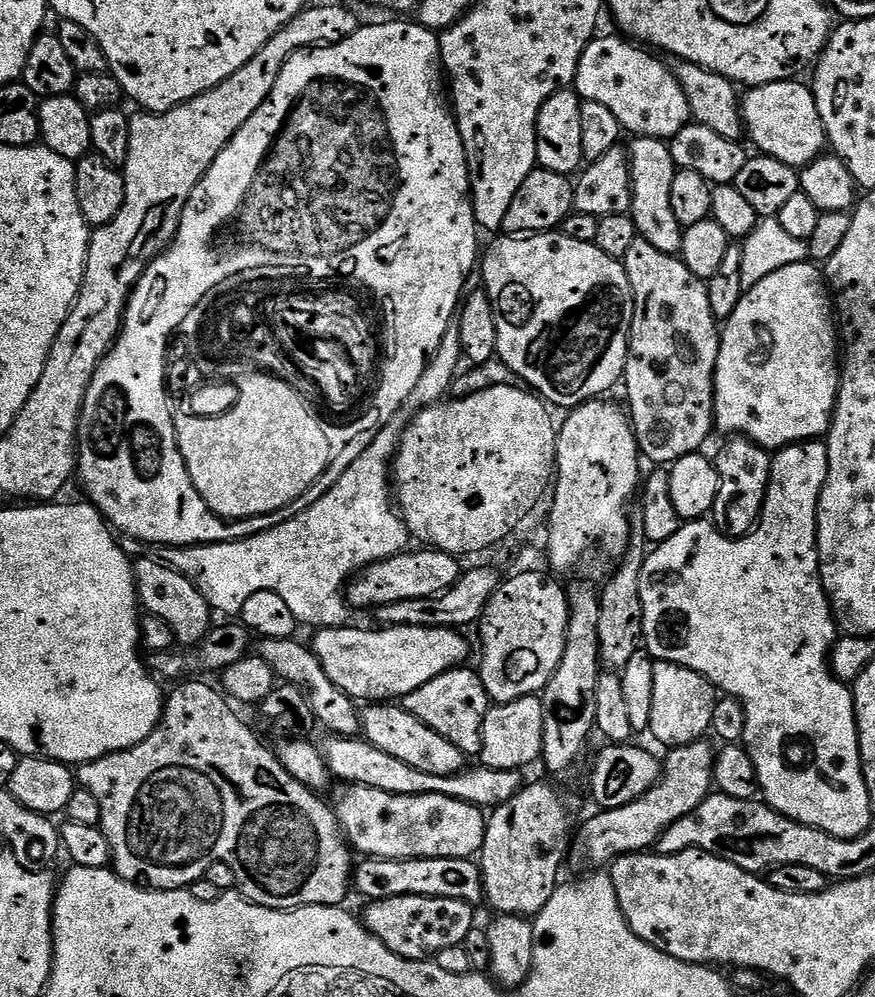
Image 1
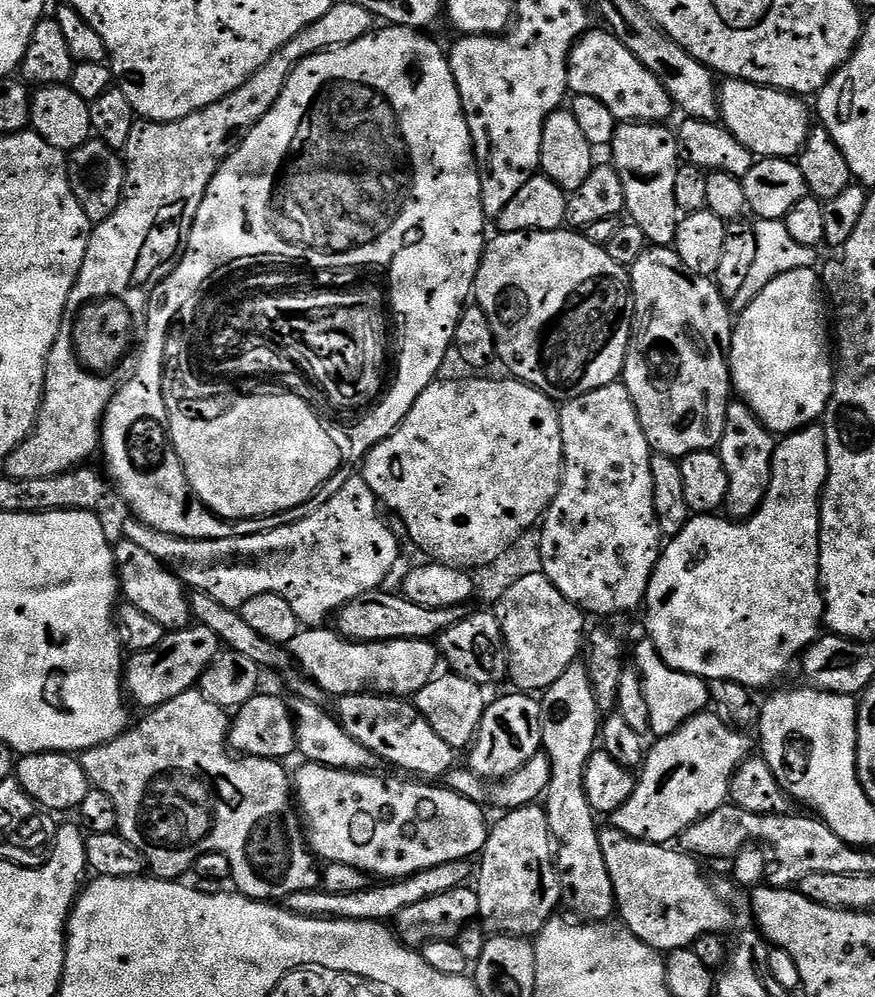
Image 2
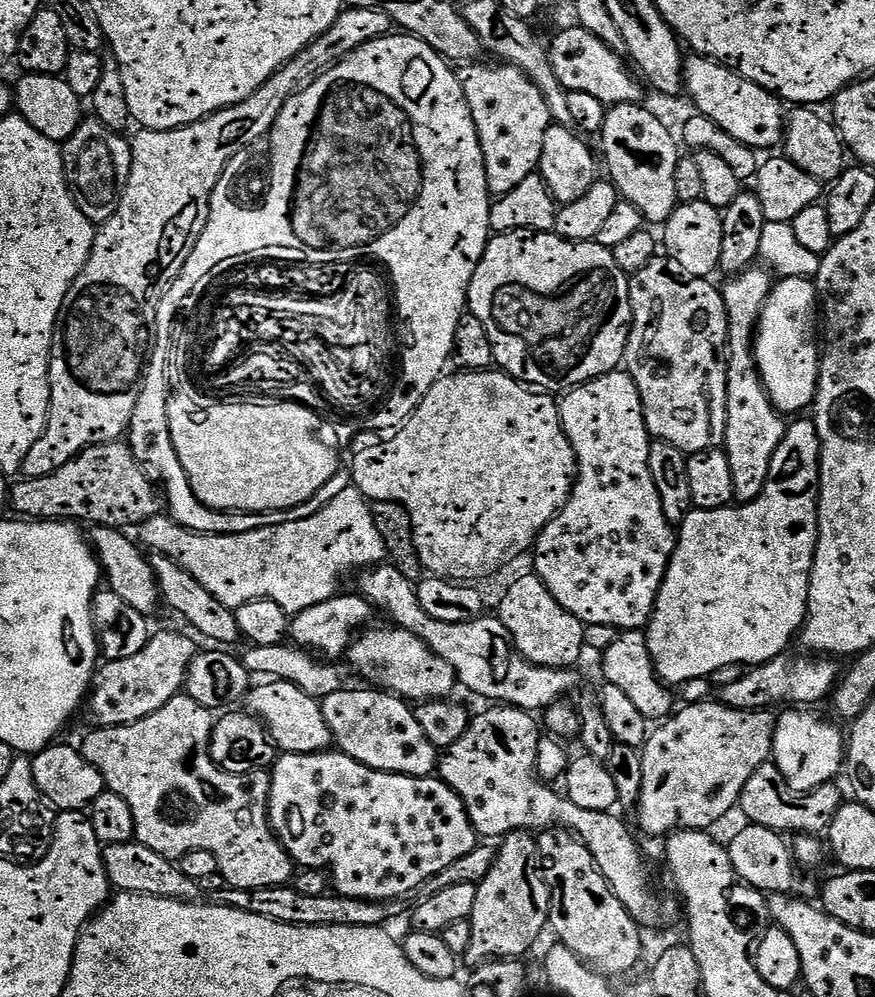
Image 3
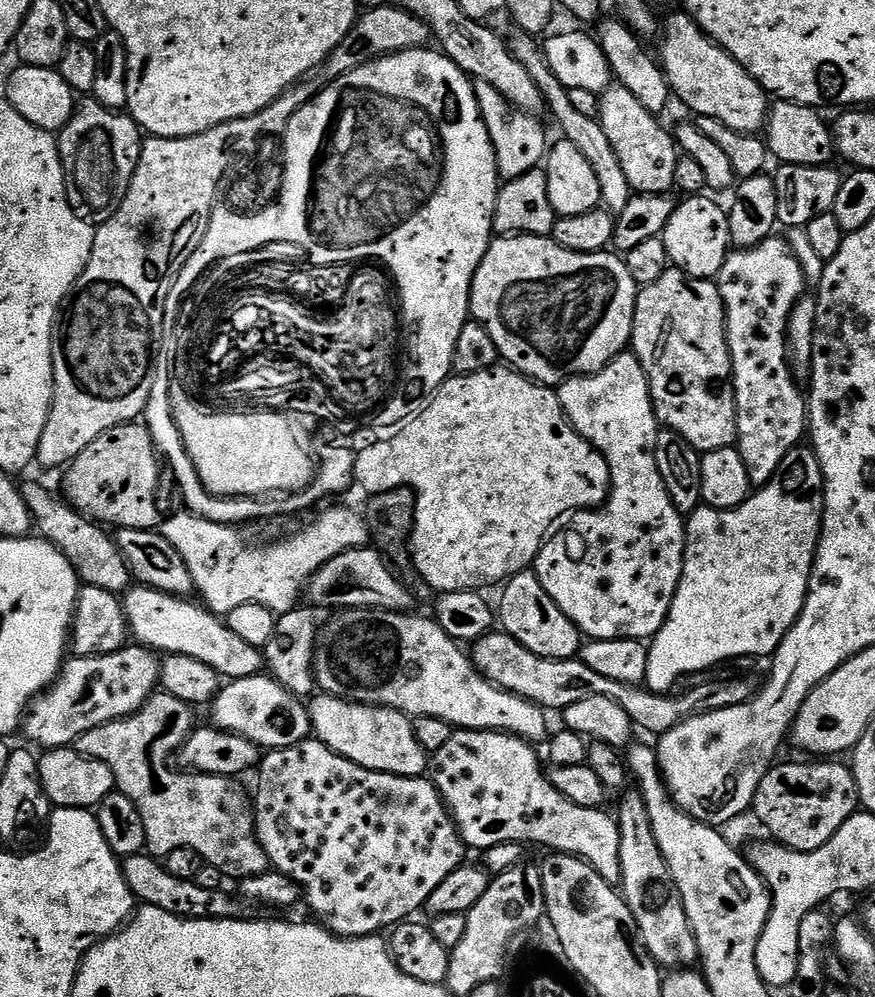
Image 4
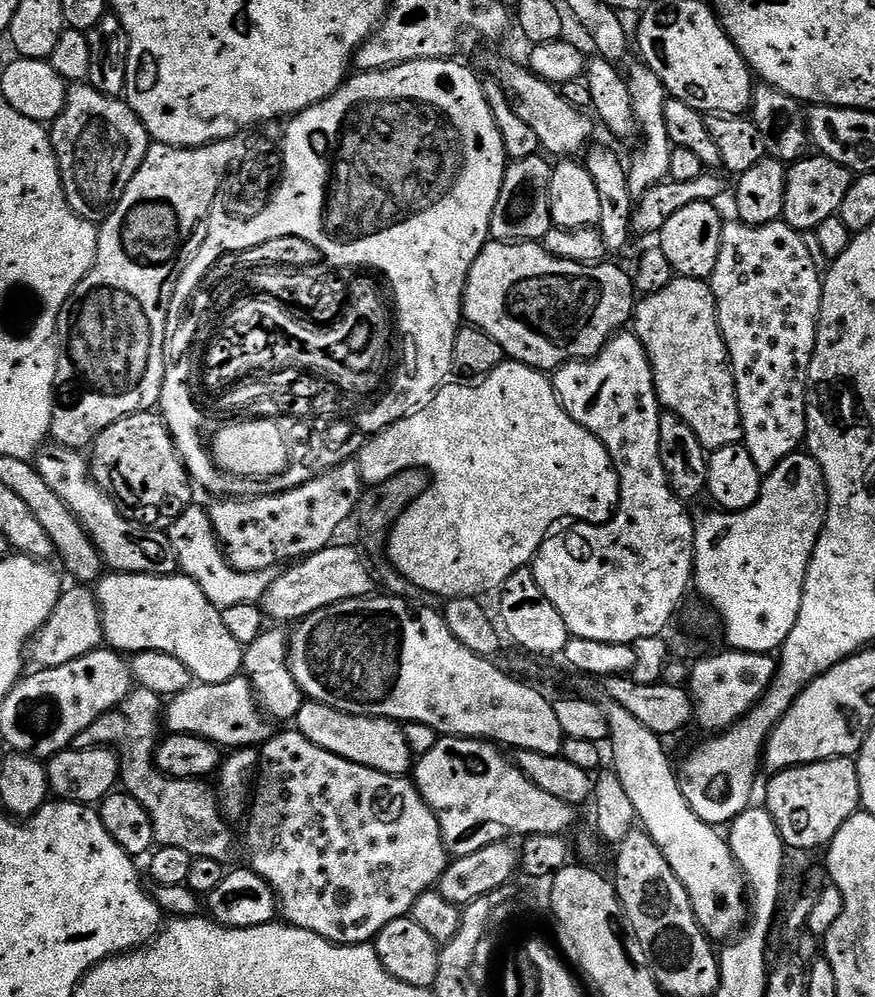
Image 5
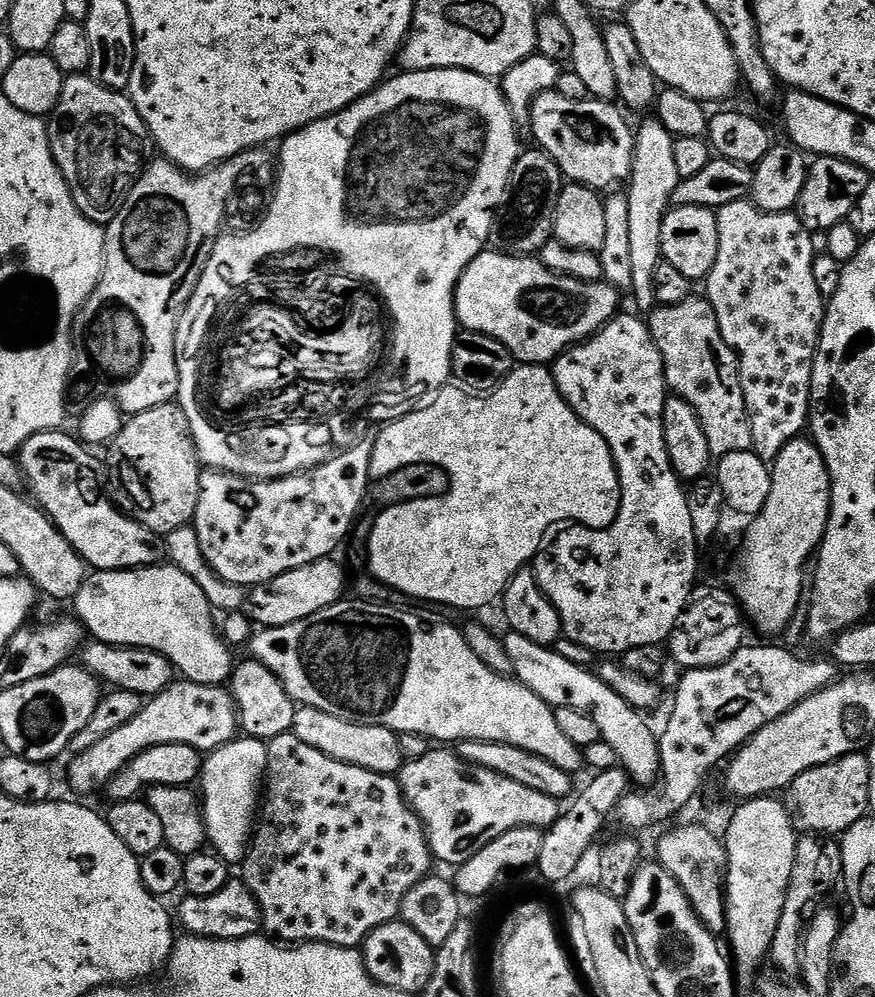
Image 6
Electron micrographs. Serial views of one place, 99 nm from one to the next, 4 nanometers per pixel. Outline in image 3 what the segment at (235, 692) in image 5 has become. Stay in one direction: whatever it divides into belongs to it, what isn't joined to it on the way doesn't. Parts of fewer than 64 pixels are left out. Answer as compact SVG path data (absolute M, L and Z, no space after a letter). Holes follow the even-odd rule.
M269 679L251 689L246 697L246 708L257 720L264 723L273 744L281 753L310 754L327 752L333 747L332 731L324 717L321 701L307 696L297 684L285 680Z

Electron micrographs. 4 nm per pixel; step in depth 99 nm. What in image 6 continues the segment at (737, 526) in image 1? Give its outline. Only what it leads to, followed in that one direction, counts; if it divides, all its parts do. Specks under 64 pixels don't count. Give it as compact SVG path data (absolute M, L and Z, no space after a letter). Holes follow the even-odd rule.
M751 199L739 200L719 208L716 212L716 222L718 228L718 252L717 257L714 258L710 274L706 278L706 285L708 284L706 299L708 305L714 310L716 321L718 322L718 330L722 334L726 346L730 346L730 350L737 359L736 365L740 371L740 385L742 386L742 394L746 402L748 421L752 431L752 451L762 457L764 461L772 462L775 461L779 452L791 440L797 439L803 433L800 432L803 428L805 431L808 424L808 400L812 396L811 363L812 359L816 357L816 341L820 338L820 327L824 321L824 309L826 307L826 296L820 293L820 288L816 285L816 260L818 260L818 253L811 246L811 232L800 221L800 217L795 211L764 212L761 208L756 207Z

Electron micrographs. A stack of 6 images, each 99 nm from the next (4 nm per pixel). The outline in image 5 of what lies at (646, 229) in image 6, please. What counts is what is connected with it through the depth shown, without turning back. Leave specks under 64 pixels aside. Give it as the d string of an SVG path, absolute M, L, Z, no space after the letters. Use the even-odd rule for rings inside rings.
M636 62L632 69L627 69L626 79L638 132L641 137L644 135L644 145L633 154L632 164L627 165L630 194L633 198L638 198L646 194L646 190L669 179L670 154L674 147L666 130L666 102L670 97L664 88L662 78L658 78L658 74L654 74L654 70L650 70L643 62Z

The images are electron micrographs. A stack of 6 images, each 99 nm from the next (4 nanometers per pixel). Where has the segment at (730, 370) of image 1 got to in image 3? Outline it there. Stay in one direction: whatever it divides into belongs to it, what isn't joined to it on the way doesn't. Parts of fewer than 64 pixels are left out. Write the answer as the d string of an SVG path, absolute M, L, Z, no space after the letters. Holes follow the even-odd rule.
M790 277L779 281L760 315L754 351L756 369L770 394L772 405L779 412L800 414L803 408L813 407L816 385L820 383L822 348L818 343L818 293L811 279Z

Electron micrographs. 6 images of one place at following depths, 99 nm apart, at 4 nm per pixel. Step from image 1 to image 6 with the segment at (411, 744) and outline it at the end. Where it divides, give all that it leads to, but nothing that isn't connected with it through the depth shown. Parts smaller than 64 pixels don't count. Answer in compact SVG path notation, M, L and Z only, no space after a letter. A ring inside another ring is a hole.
M307 706L297 707L291 733L302 742L306 742L306 746L314 746L314 750L322 750L322 754L330 758L354 766L362 766L371 772L381 772L383 776L399 773L405 763L400 749L400 737L397 733L377 724L343 720L334 714L326 714L326 710Z

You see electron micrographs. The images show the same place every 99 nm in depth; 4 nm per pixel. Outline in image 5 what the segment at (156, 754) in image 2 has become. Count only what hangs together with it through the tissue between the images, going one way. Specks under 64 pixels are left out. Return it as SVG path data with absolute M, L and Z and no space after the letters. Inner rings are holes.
M133 687L131 694L98 722L90 722L74 741L77 748L111 746L120 757L120 780L123 791L129 792L150 814L159 847L178 846L194 858L210 858L228 862L236 836L227 824L217 793L207 788L203 779L172 780L156 766L156 749L162 739L162 698L154 690Z

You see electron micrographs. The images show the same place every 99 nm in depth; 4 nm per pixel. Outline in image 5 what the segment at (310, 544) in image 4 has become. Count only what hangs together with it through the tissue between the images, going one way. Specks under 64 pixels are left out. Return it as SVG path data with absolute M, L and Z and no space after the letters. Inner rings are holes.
M188 506L183 509L167 525L166 531L170 538L170 546L174 546L174 554L178 554L179 571L191 578L210 598L210 602L218 609L226 609L243 604L259 605L264 596L272 589L272 584L278 579L275 571L270 572L239 572L230 566L214 534L214 526L210 522L207 511L202 507Z

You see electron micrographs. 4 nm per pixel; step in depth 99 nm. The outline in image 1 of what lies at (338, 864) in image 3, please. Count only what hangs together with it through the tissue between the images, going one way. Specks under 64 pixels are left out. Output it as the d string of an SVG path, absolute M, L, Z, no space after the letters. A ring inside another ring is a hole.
M357 784L343 790L345 792L334 803L336 821L340 823L345 840L361 857L466 860L475 857L484 844L485 813L473 804L458 802L458 798L446 798L442 794L386 794L386 790Z

